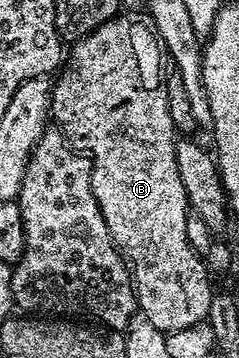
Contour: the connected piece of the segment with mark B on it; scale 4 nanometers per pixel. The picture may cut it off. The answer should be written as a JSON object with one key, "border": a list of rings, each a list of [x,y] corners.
{"border":[[[116,16],[111,18],[105,24],[98,26],[93,32],[89,32],[78,39],[72,45],[75,46],[72,50],[70,47],[69,66],[71,62],[71,66],[75,70],[69,71],[68,74],[60,73],[58,75],[58,78],[60,77],[59,82],[57,78],[51,93],[50,113],[53,115],[54,121],[55,118],[59,121],[56,123],[58,129],[63,131],[64,138],[71,143],[76,151],[86,152],[93,163],[91,187],[97,196],[97,204],[101,208],[101,216],[105,216],[105,224],[109,228],[111,238],[115,245],[118,246],[120,254],[129,263],[129,269],[135,284],[135,301],[142,317],[149,324],[153,324],[153,328],[164,332],[184,330],[185,328],[193,328],[194,326],[206,323],[213,293],[210,278],[212,275],[209,273],[209,267],[204,255],[197,253],[193,248],[193,244],[189,244],[189,235],[185,233],[189,203],[185,196],[185,184],[181,182],[181,172],[177,168],[177,152],[175,151],[177,131],[173,124],[173,116],[169,112],[169,96],[167,95],[167,76],[169,70],[168,67],[163,67],[165,51],[160,43],[159,35],[155,33],[154,29],[146,21],[143,21],[143,23],[138,22],[135,18],[123,17]]]}

